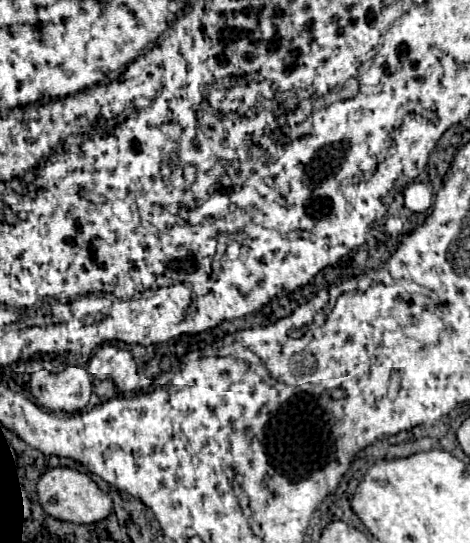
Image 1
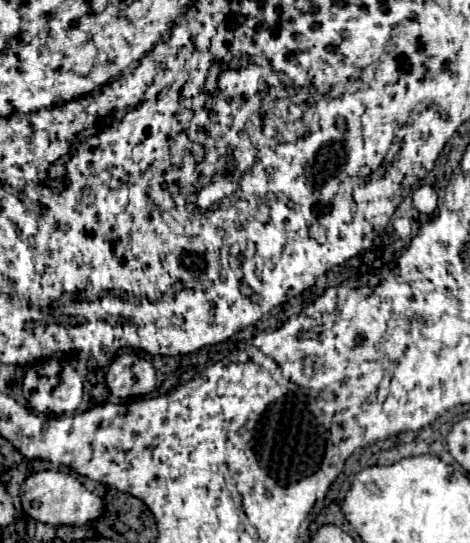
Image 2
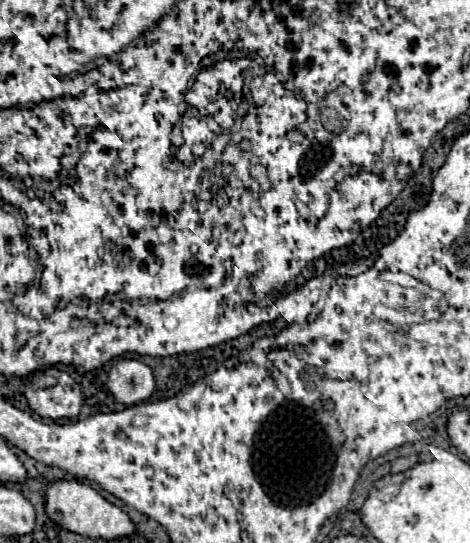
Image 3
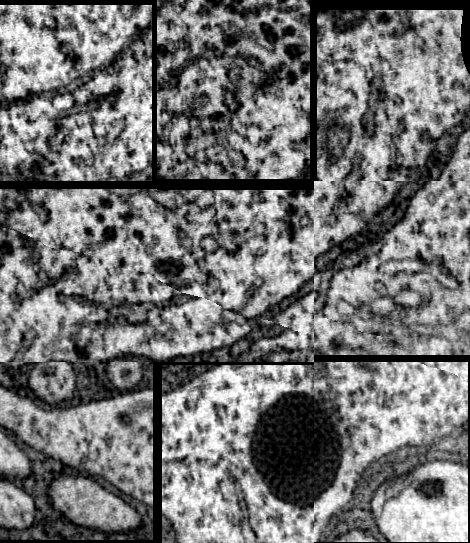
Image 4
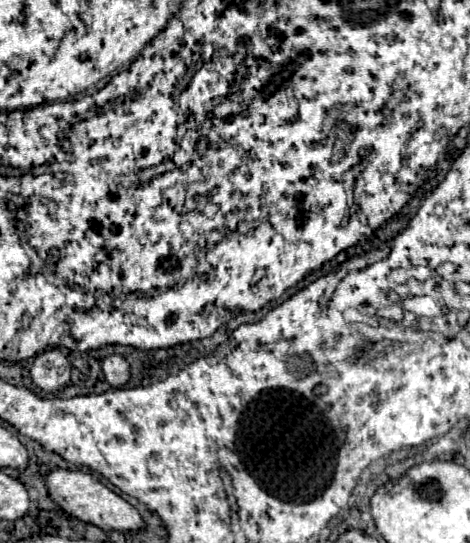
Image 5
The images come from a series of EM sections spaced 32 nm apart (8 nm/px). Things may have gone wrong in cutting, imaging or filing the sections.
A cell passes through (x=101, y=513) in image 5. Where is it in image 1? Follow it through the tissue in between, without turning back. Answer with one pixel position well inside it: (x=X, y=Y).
(x=69, y=496)

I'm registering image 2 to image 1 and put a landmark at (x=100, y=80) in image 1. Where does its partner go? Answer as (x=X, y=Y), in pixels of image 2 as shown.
(x=114, y=78)

